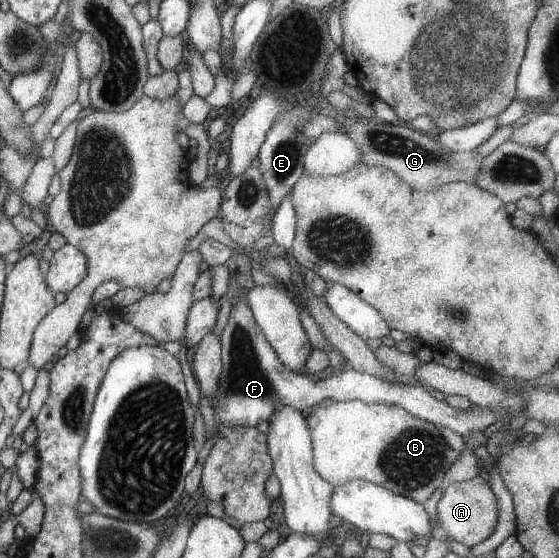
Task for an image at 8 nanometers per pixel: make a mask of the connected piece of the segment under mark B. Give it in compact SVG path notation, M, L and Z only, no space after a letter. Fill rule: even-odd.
M333 401L325 408L312 410L305 418L305 424L311 438L313 470L333 486L345 484L347 480L360 479L422 504L435 489L441 487L443 474L459 456L443 442L439 428L411 416L395 404Z

